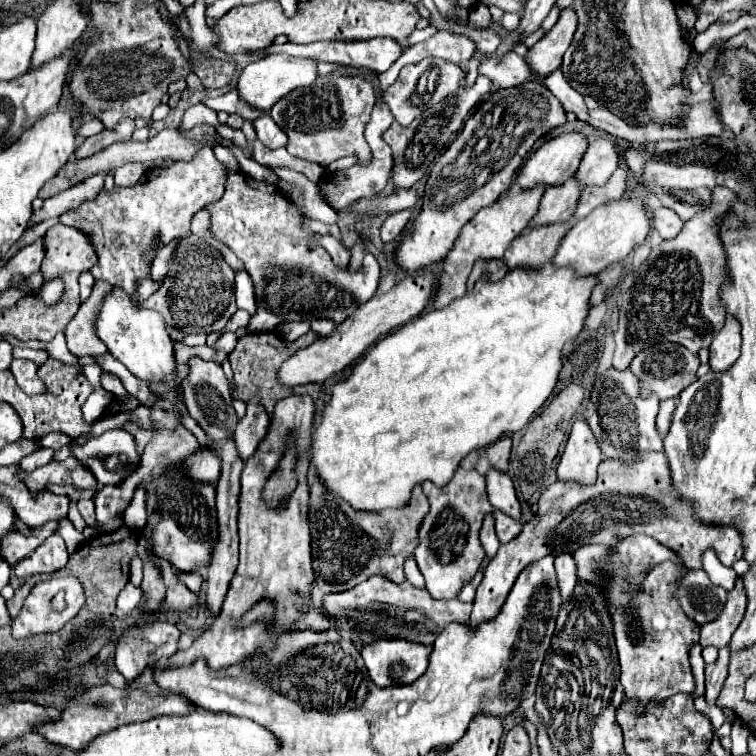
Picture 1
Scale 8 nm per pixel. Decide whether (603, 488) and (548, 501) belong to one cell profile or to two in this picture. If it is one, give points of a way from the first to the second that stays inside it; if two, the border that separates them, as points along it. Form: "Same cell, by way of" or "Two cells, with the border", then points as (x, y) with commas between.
Same cell, by way of (549, 501)

